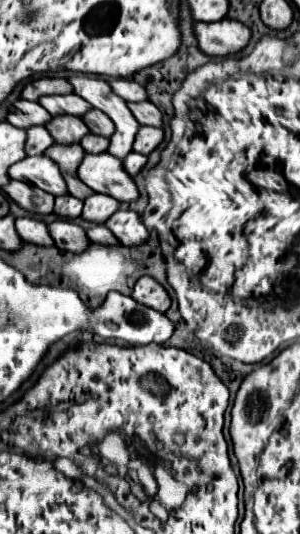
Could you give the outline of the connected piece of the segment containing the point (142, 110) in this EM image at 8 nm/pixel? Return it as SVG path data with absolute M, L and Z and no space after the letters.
M141 101L141 103L129 103L129 109L133 115L139 119L141 125L149 127L163 127L163 113L151 103L151 101Z

